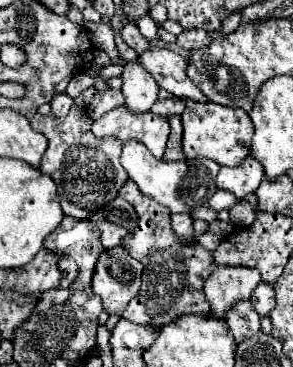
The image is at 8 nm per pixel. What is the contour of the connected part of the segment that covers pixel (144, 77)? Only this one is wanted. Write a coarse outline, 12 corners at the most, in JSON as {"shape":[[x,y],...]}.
{"shape":[[125,62],[121,80],[127,108],[151,110],[159,86],[139,64]]}

